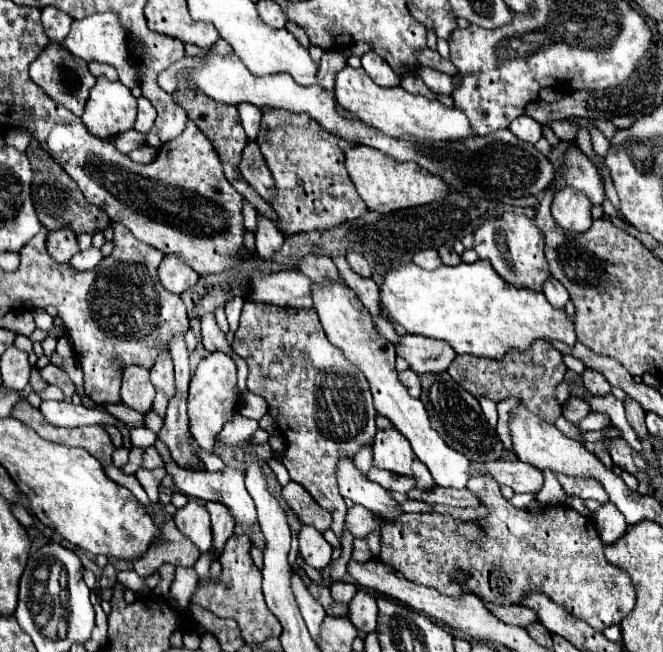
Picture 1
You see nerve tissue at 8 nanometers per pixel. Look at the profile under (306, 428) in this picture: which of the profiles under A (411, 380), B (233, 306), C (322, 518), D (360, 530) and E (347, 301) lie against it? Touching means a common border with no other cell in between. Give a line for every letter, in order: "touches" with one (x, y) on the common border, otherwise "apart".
A: apart
B: touches (239, 316)
C: touches (315, 501)
D: touches (345, 517)
E: touches (346, 359)

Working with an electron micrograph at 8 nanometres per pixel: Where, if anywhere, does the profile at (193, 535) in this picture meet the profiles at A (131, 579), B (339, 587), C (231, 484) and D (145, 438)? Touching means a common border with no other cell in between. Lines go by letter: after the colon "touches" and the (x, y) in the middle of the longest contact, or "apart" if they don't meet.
A: apart
B: apart
C: touches (196, 499)
D: apart

